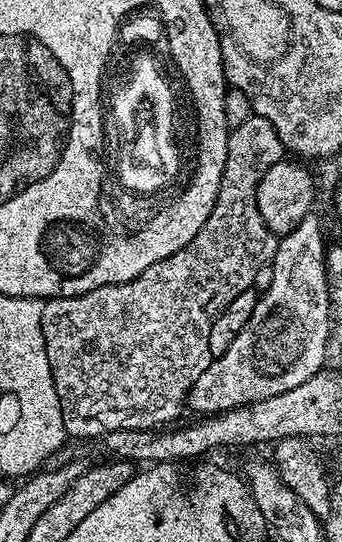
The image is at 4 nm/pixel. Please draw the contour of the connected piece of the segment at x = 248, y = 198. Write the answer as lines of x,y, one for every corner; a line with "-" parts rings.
255,116
247,118
242,124
231,127
228,136
228,155
226,156
226,172
222,172
222,188
218,192
218,200
214,204
214,212
210,212
210,220
206,220
206,224
202,224
202,232
198,232
198,236
194,236
194,240
190,240
190,244
186,244
186,248
182,248
182,252
174,252
174,256
166,256
166,260
158,260
158,264
150,264
150,268
146,268
146,272
142,272
142,276
138,276
134,280
130,280
126,284
110,284
109,286
103,286
102,288
94,288
90,292
85,294
79,294
73,298
50,298
44,302
42,308
42,336
46,340
46,356
50,360
50,372
53,373
54,388
58,392
58,400
60,401
62,408
62,420
64,421
64,432
69,439
72,438
96,438
99,439
105,434
114,432
115,430
134,430
137,429
139,418
149,418
152,422
168,422
164,424
172,424
176,417
180,413
185,413
186,403
188,400
188,393
190,388
194,388
194,380
198,380
198,376
202,376
202,372
206,372
206,368
212,363
212,353
210,352
210,328
214,328
214,320
218,320
218,316
225,310
230,304
230,300
234,300
234,296
240,295
242,292
253,289
256,277
260,274
260,269
263,266
267,267
271,263
272,258
276,255
276,244
278,241
277,235
272,234
268,230
266,224
262,220
262,216
259,215
258,204
256,203
256,193
258,192
259,181
262,180
263,174
267,172
272,165
278,164
281,159
285,157
286,151
284,145
280,142
278,132
274,132
274,124
270,124
270,120
265,118
257,118

